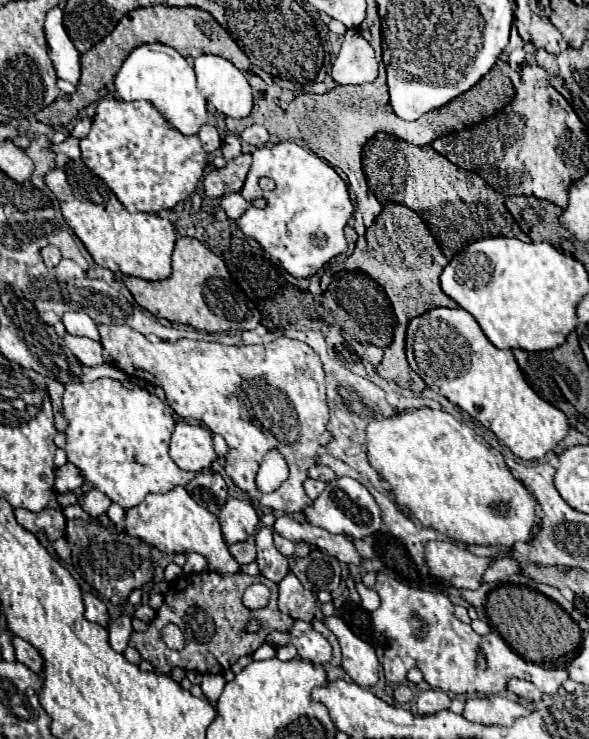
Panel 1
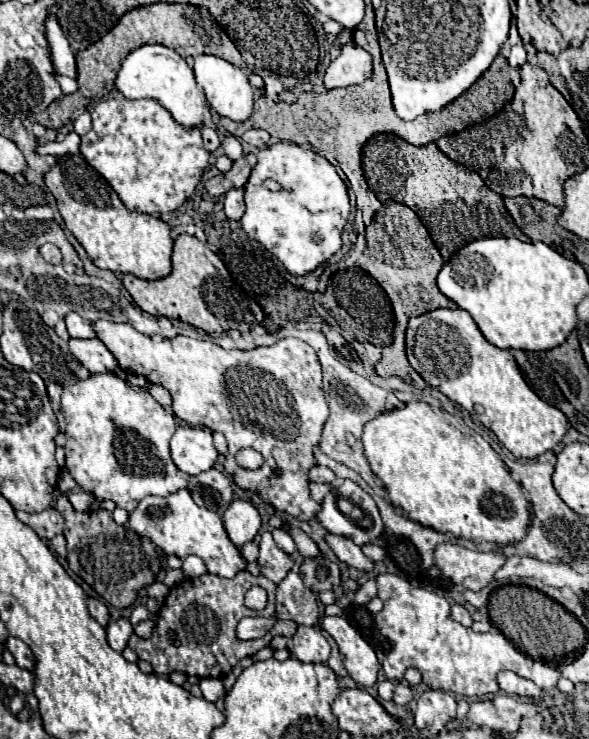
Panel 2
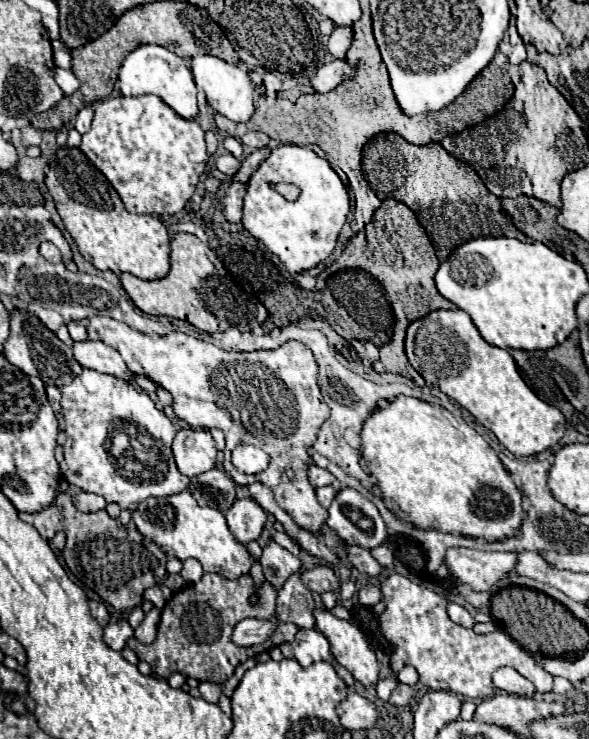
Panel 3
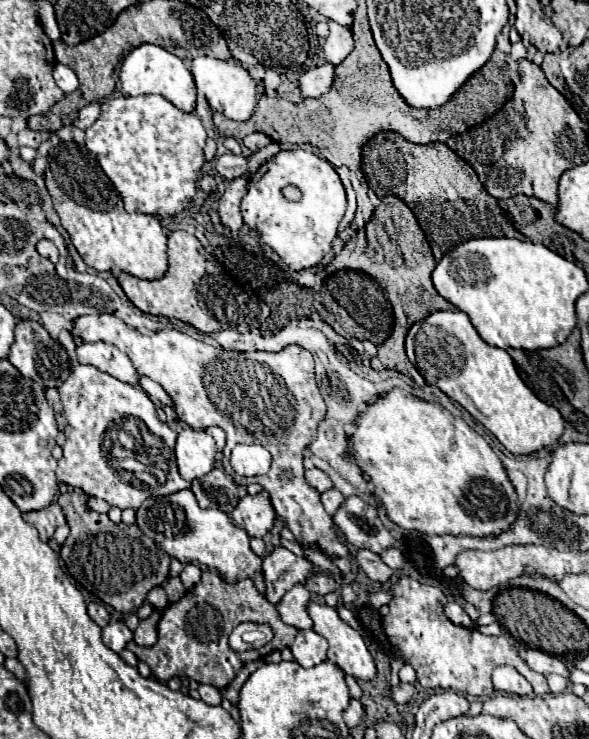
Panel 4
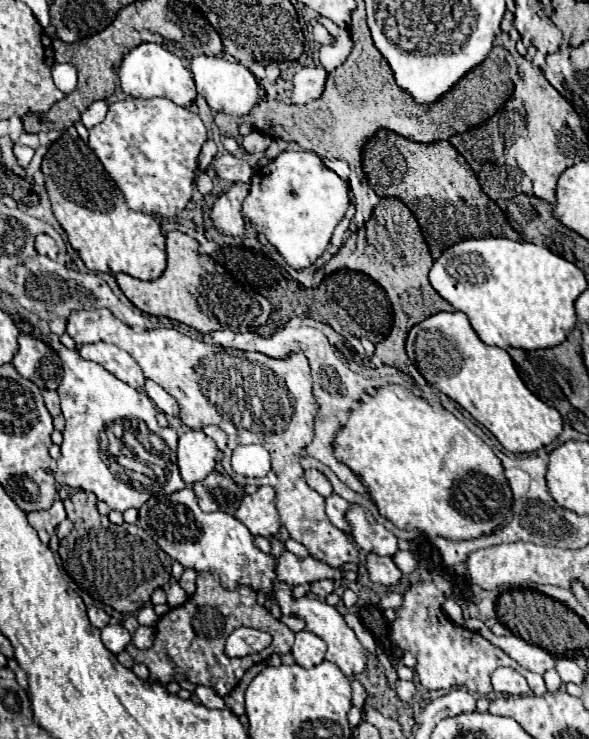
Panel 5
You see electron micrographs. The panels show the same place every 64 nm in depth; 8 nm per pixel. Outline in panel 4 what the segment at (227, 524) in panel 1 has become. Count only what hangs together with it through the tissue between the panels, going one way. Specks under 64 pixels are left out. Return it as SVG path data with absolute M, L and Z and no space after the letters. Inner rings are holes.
M266 492L258 496L244 496L232 510L232 524L238 528L244 528L250 538L262 538L274 524L276 512L270 504L270 498Z

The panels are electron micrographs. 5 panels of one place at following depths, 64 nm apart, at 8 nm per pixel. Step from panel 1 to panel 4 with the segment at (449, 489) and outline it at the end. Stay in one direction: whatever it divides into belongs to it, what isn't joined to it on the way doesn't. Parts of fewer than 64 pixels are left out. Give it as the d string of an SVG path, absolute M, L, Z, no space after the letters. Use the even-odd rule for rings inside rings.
M394 388L356 418L356 432L350 438L350 448L352 460L366 476L370 476L374 494L380 498L390 520L406 530L484 538L508 532L518 516L516 490L496 452L462 418L454 418L440 404L424 402L400 388Z

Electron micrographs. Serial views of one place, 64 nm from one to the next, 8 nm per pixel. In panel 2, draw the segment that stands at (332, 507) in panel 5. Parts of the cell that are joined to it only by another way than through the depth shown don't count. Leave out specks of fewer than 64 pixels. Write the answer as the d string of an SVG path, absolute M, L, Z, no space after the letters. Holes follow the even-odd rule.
M310 482L310 496L316 502L322 502L322 498L326 496L326 492L330 492L330 484L320 484L320 482Z

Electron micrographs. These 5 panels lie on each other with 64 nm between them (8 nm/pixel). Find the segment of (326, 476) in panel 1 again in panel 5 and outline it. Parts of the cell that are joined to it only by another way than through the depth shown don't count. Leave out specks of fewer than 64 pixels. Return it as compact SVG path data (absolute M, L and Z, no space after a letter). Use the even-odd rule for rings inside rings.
M306 470L306 482L308 482L308 486L310 488L314 488L320 496L330 496L332 494L332 484L330 484L330 480L322 474L322 472L318 472L318 470Z

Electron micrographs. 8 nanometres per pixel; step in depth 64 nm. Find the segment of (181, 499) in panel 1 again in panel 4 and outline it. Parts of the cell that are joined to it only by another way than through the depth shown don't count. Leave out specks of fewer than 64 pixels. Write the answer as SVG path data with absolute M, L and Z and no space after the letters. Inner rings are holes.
M180 490L170 496L148 498L136 510L136 526L170 558L182 564L196 564L200 570L216 568L220 578L228 582L238 582L244 578L254 578L256 570L262 570L262 558L250 550L250 538L242 528L236 528L228 514L214 508L200 508L192 490Z

